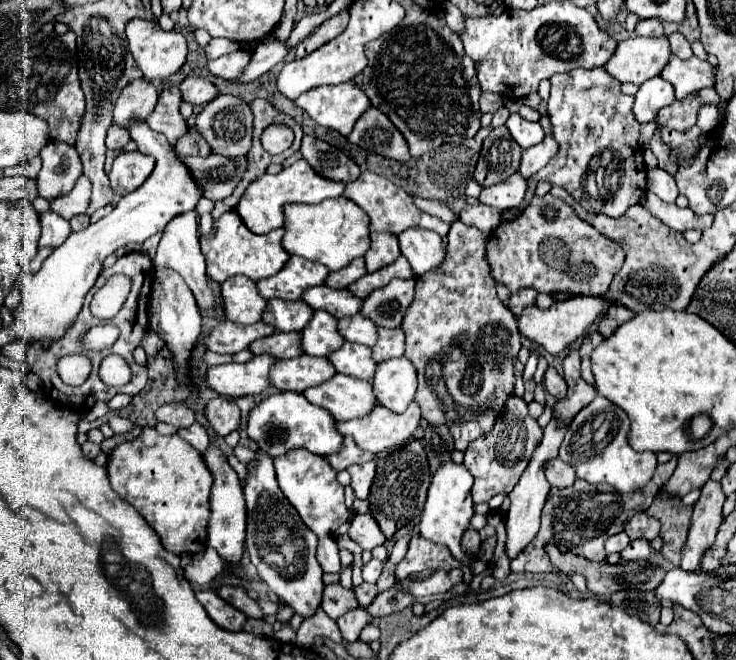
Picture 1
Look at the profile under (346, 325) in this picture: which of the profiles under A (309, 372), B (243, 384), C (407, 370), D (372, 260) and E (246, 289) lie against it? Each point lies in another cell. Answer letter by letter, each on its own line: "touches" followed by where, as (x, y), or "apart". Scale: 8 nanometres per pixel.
A: apart
B: apart
C: apart
D: apart
E: apart

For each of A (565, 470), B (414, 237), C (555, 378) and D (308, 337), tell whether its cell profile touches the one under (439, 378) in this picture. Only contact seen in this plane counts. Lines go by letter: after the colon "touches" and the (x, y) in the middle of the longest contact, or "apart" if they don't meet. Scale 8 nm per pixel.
A: apart
B: touches (436, 266)
C: apart
D: apart

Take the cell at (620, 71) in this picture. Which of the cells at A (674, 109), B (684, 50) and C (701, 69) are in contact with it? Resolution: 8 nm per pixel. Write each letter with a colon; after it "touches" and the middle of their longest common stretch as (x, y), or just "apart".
A: apart
B: touches (669, 45)
C: touches (664, 66)

